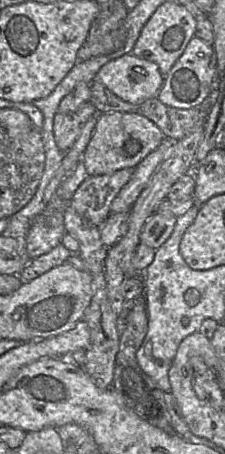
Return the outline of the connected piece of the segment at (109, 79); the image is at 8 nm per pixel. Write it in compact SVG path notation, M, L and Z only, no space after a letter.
M126 54L105 64L94 80L123 101L138 104L157 97L165 77L156 63Z

